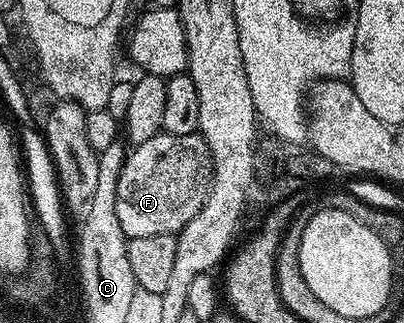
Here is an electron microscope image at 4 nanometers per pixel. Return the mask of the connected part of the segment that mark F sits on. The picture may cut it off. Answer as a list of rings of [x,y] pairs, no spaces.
[[[198,132],[189,135],[173,135],[158,133],[153,139],[134,146],[127,154],[127,162],[121,171],[121,179],[117,183],[117,223],[121,223],[121,231],[128,237],[141,235],[178,235],[201,211],[211,189],[211,152]]]

